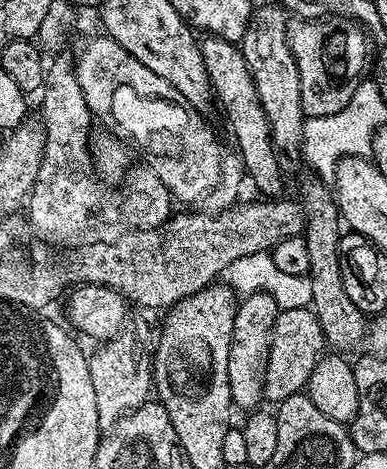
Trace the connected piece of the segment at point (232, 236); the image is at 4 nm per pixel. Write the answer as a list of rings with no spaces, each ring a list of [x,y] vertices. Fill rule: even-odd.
[[[280,197],[278,200],[259,200],[247,202],[244,206],[234,204],[224,210],[204,212],[205,214],[179,214],[164,220],[159,226],[148,225],[147,230],[135,230],[132,234],[123,234],[119,242],[107,242],[104,246],[91,246],[79,258],[75,274],[80,283],[92,282],[98,286],[108,286],[119,291],[128,303],[148,306],[151,310],[166,311],[185,296],[193,296],[206,290],[216,281],[215,278],[226,271],[238,257],[250,253],[270,251],[281,240],[298,238],[302,235],[307,218],[298,201]]]

